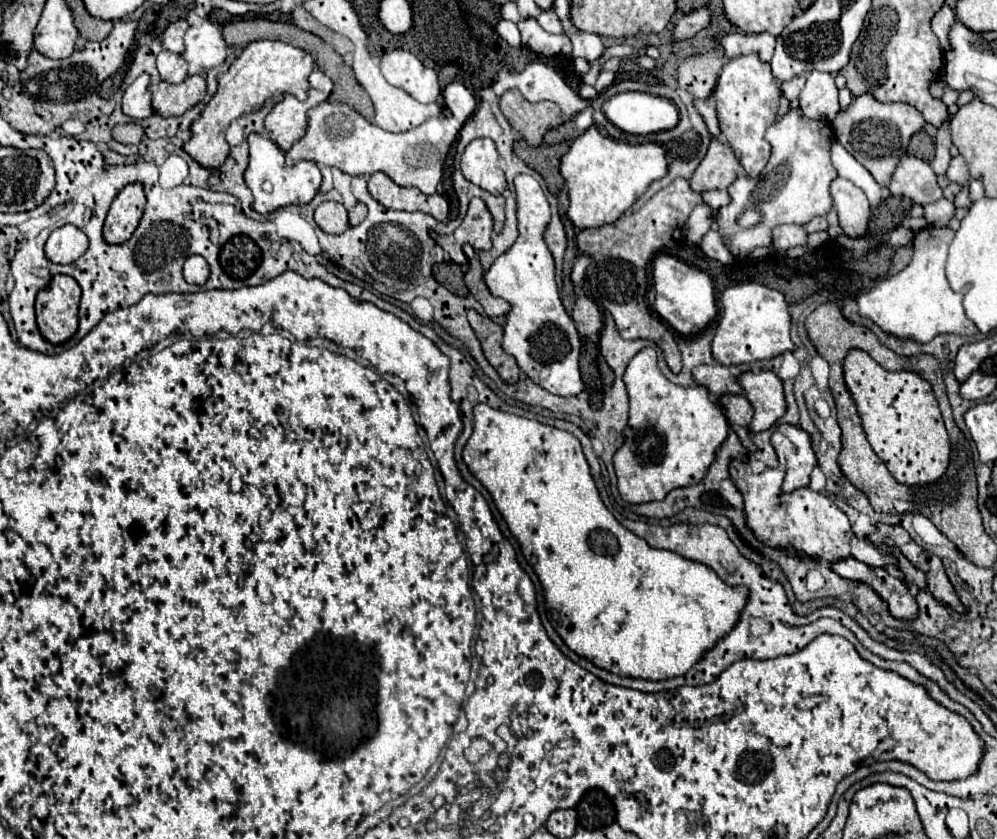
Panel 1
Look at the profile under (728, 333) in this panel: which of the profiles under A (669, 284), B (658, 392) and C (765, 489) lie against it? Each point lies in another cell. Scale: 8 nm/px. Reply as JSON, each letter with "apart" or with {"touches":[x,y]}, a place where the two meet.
{"A":{"touches":[718,307]},"B":"apart","C":"apart"}

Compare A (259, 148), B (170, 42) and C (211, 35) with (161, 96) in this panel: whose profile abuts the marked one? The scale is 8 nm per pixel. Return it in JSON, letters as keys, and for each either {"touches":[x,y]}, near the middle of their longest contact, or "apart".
{"A":"apart","B":"apart","C":{"touches":[195,73]}}

